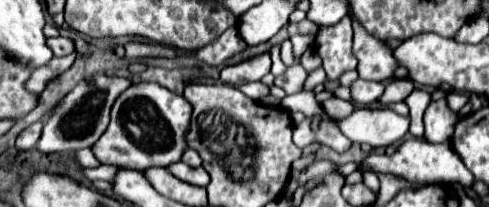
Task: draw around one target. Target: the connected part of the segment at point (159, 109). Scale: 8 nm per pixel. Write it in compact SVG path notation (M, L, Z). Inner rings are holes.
M147 82L131 84L113 104L111 122L105 134L93 144L93 154L101 164L113 164L129 170L147 170L153 166L169 166L181 160L187 148L187 132L191 122L191 104L171 90Z

